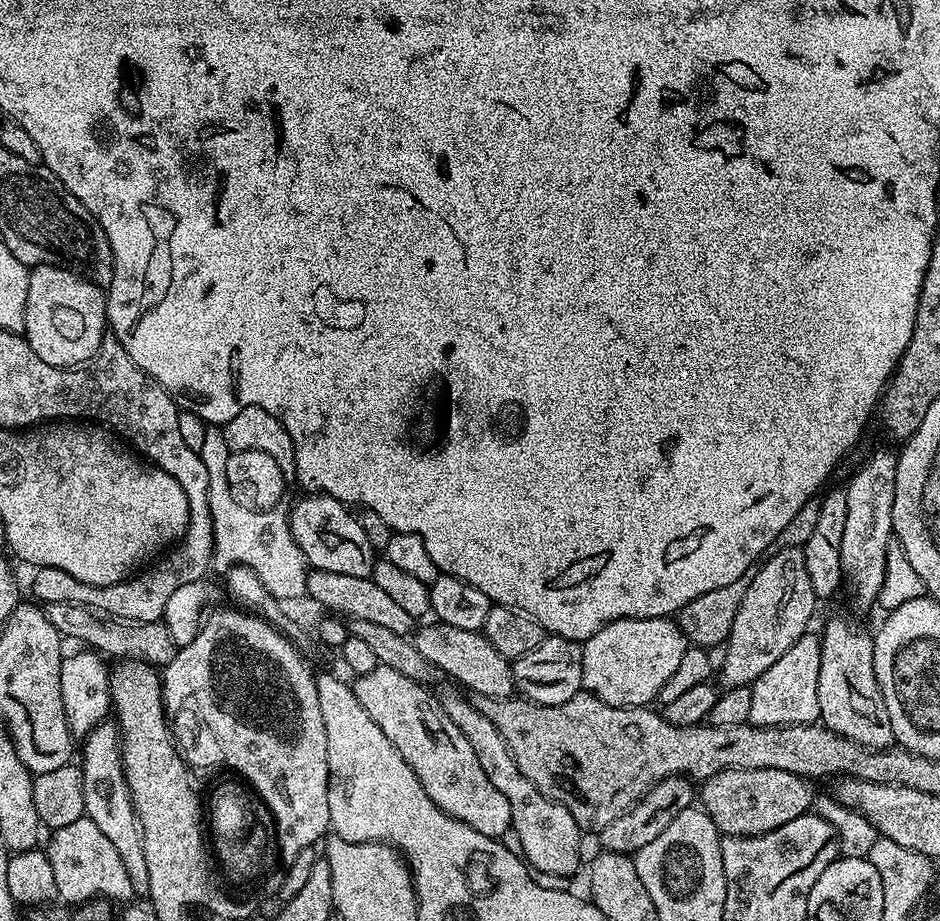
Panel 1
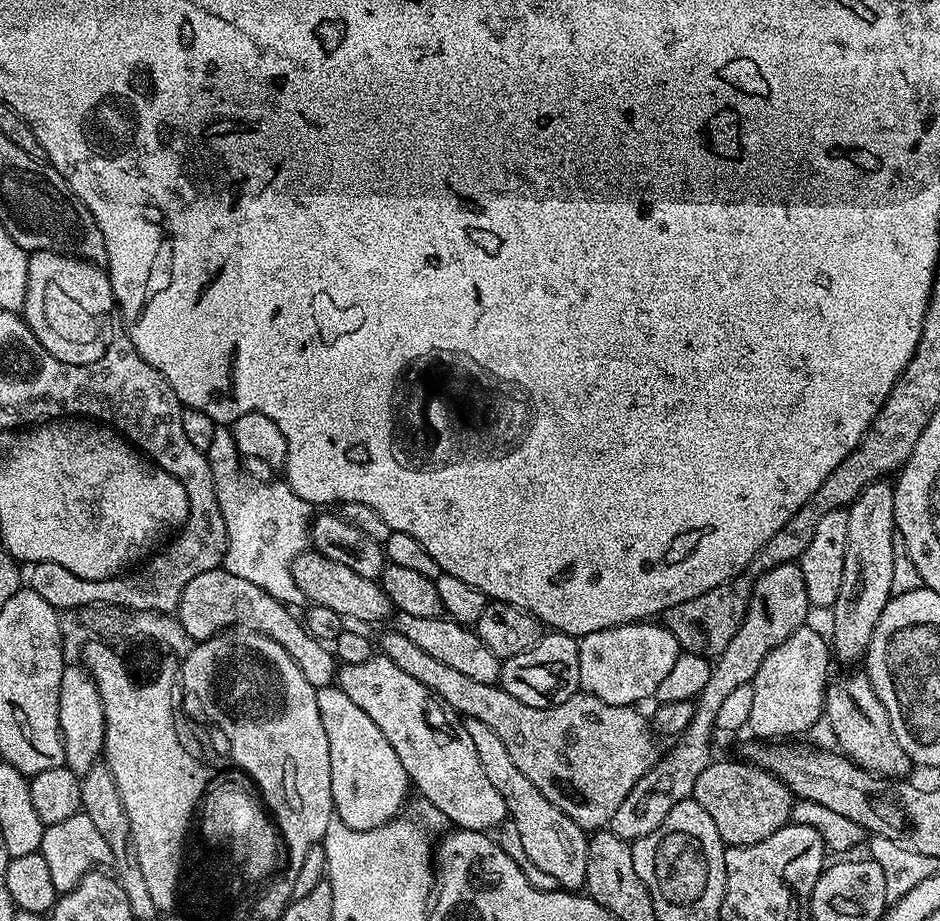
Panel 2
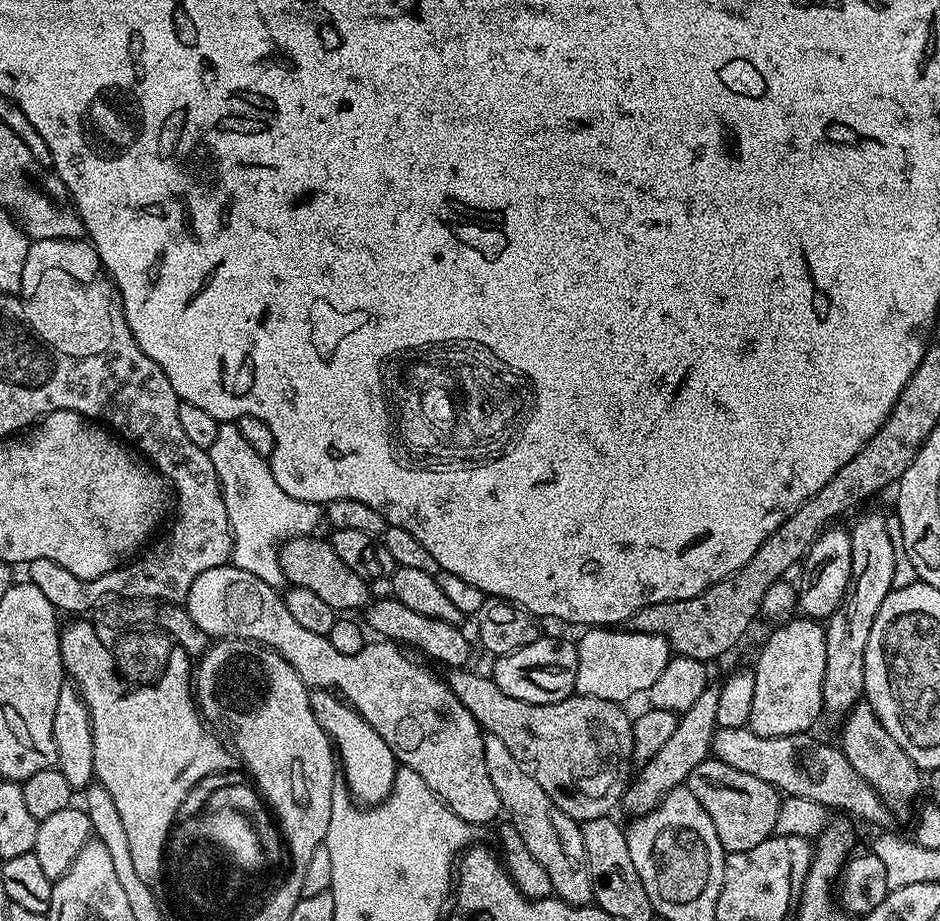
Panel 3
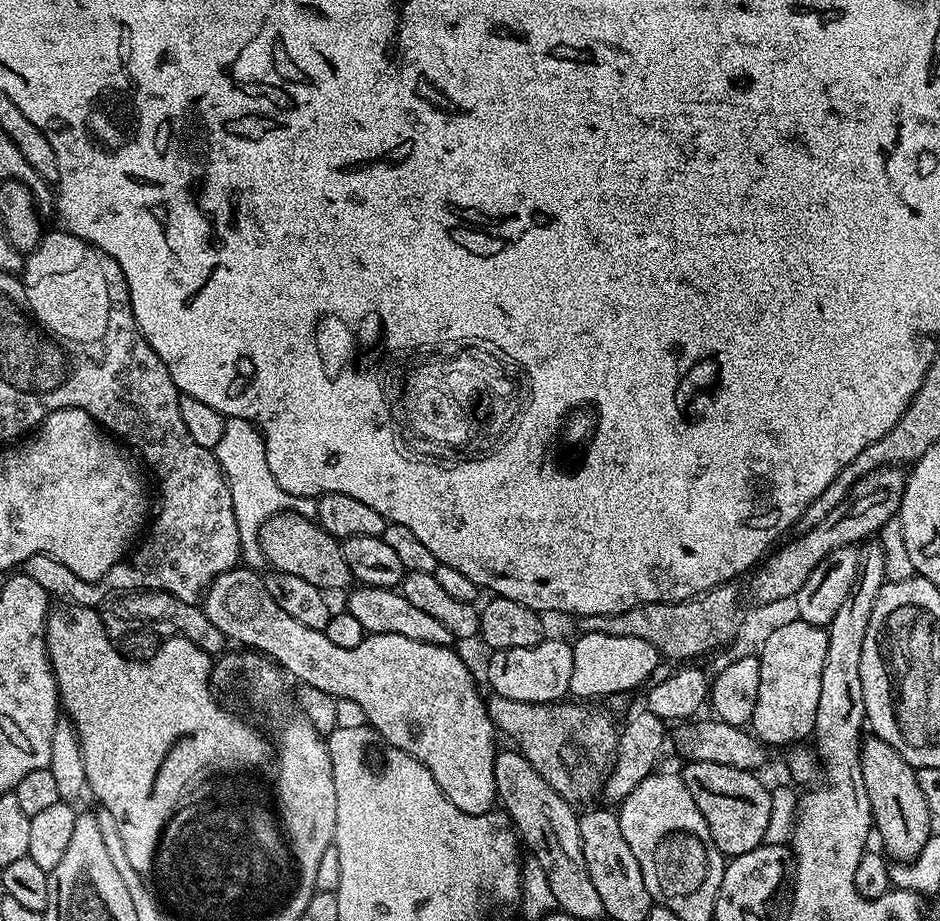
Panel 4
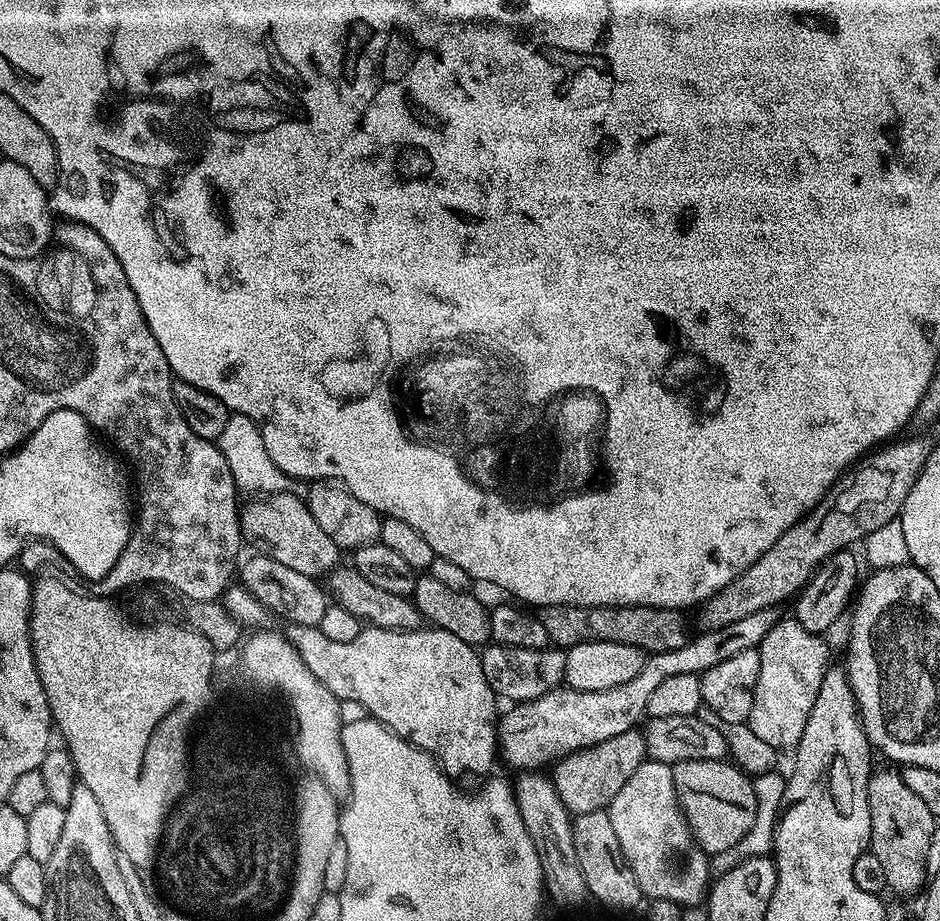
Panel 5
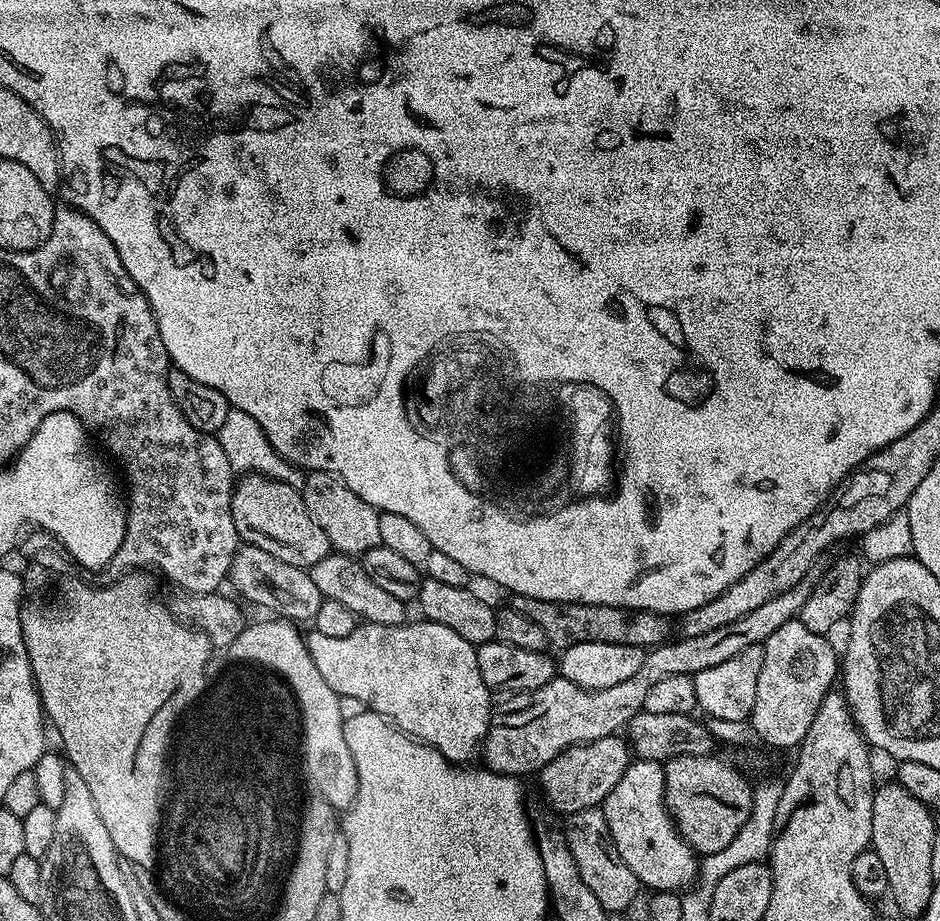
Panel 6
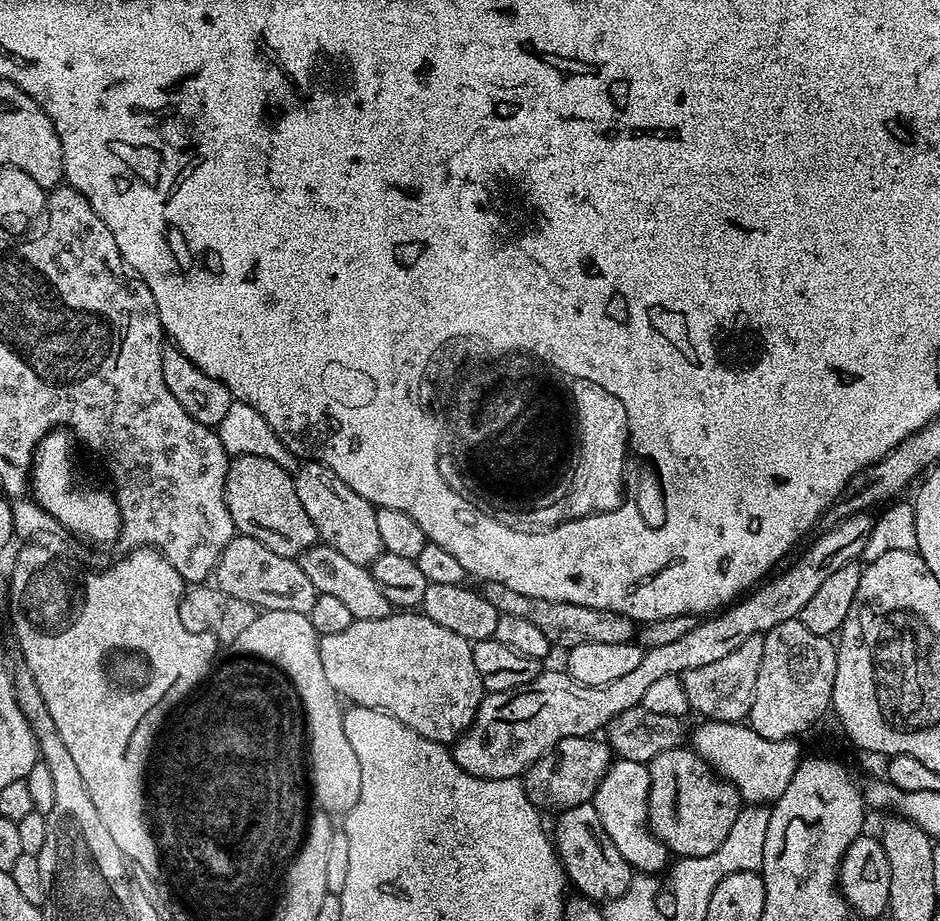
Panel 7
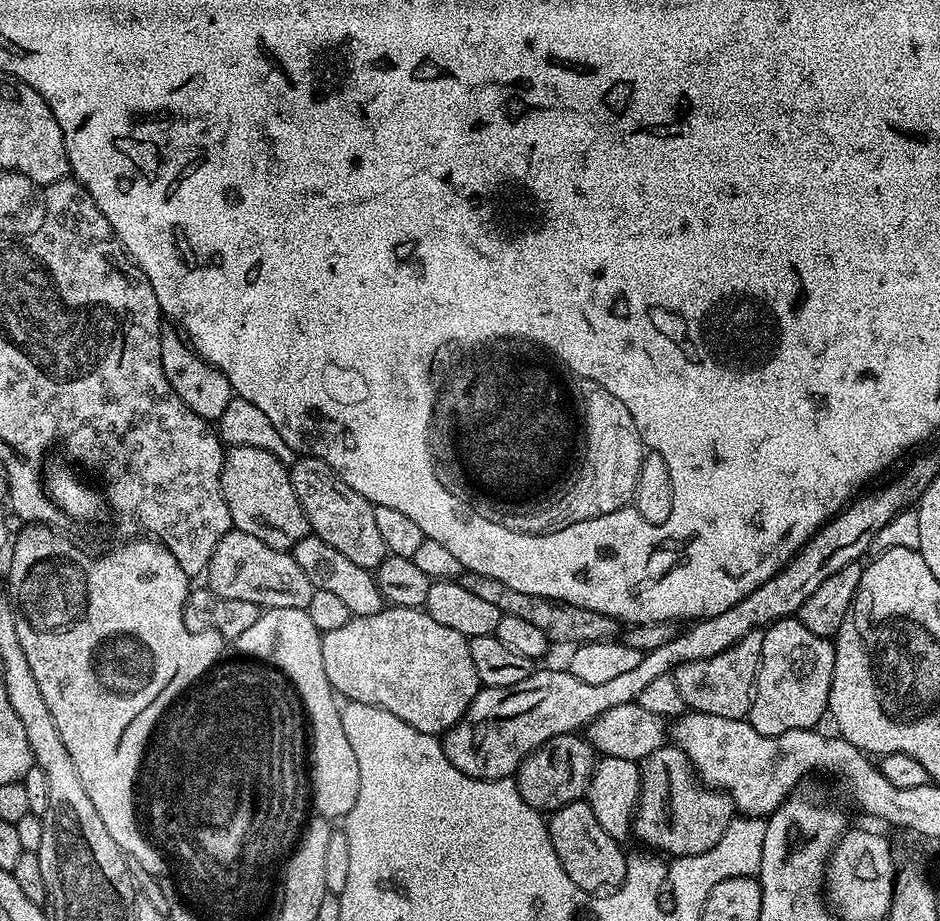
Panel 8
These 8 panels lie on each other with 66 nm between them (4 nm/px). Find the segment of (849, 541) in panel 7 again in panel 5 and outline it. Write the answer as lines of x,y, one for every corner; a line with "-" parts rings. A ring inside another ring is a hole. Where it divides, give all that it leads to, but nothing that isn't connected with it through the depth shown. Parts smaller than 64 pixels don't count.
769,610
767,612
759,612
758,614
750,614
750,618
742,618
738,622
734,622
730,626
726,626
725,628
714,628
711,630
704,631
705,633
694,639
689,641
689,644
686,646
679,648
678,650
668,650
666,652
653,652
651,655
647,657
644,661
644,665
642,666
642,670
638,674
634,674
634,678
630,678
630,682
622,682
622,686
610,686
610,690
590,690
589,692
579,692
578,690
574,690
573,688
569,688
567,686
561,686
559,688
555,688
553,692
547,692
546,694
542,694
537,700
525,700
523,702
517,703
515,706
509,707
512,708
508,713
501,715
498,720
498,752
502,757
502,760
505,760
506,763
509,764
510,767
516,768
515,770
540,770
545,766
543,764
551,765
553,762
557,760
561,760
564,756
570,755
572,752
577,752
578,750
582,750
583,748
589,748
590,746
594,746
598,742
606,742
606,738
618,738
618,734
626,734
626,730
630,730
631,728
637,727
641,722
645,719
646,713
644,711
644,707
646,706
646,702
650,698
650,693
654,691
655,688
658,687
660,683
663,682
667,676
670,674
694,674
695,676
700,676
706,670
710,670
710,666
718,666
718,662
726,662
726,658
734,658
734,654
742,654
742,650
750,650
751,648
759,649
760,643
762,642
762,638
766,633
771,630
771,628
776,625
776,621
778,619
777,613
775,611

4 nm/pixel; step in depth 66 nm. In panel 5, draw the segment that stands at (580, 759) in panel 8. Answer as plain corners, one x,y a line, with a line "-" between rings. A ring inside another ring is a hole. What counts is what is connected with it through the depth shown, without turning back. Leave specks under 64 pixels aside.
639,727
631,728
626,734
618,734
618,738
606,738
606,742
598,742
555,761
554,783
569,813
581,816
587,812
602,812
647,759
647,735

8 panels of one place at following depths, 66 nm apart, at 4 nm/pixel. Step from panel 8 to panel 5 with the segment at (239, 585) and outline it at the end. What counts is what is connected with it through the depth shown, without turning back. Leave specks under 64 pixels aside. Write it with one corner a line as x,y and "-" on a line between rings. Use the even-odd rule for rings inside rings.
255,554
248,561
241,563
238,568
239,583
249,588
258,598
258,602
264,604
269,613
272,612
282,619
288,620
289,625
301,624
307,628
315,628
322,622
322,614
326,614
330,603
327,591
320,589
319,579
298,574
298,570
290,570
290,566
282,566
282,562
274,562
274,558
263,554

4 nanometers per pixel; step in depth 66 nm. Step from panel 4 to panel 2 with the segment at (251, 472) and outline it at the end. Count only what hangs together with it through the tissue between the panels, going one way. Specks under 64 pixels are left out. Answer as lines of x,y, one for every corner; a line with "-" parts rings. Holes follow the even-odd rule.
217,426
214,430
214,438
206,451
210,470
214,474
214,490
218,494
218,506
222,510
222,518
226,522
226,534
228,535
228,549
224,555
223,568
230,574
238,574
238,578
246,578
246,582
254,582
270,598
289,606
303,605
305,603
302,590
294,582
292,563
298,554
305,551
310,544
310,525
314,519
313,505
307,504
294,490
290,490
287,482
280,484
268,484
269,482
257,482
246,475
242,467
242,455
236,449
231,427

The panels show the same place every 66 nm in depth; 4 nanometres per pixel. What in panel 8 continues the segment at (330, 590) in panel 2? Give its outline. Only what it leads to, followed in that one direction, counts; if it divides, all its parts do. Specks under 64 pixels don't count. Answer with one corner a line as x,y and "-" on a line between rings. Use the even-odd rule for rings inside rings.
238,446
225,451
220,475
222,498
230,510
233,529
254,534
258,542
266,542
266,546
283,552
291,550
310,532
288,474
289,469
274,454
258,446

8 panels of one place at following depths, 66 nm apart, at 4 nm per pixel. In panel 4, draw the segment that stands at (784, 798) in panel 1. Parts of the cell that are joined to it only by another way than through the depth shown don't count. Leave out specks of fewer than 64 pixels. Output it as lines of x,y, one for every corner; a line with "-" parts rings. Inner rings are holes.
694,760
683,765
682,775
694,806
702,810
702,818
710,826
710,834
725,857
746,854
765,843
770,826
772,794
769,785
759,780
756,772
738,770
734,766
718,766
718,762

